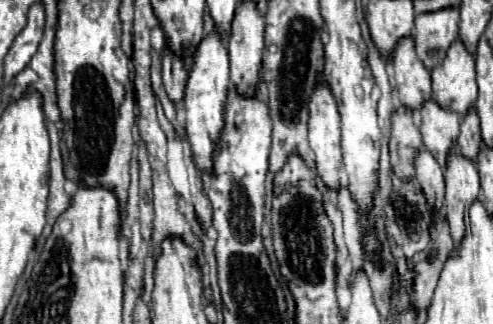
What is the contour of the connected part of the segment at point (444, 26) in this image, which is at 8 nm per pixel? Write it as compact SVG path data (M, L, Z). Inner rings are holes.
M445 8L439 12L415 16L415 50L427 70L433 70L445 60L449 46L457 40L457 24L457 8Z

